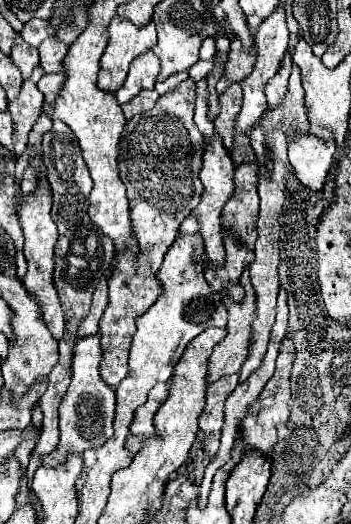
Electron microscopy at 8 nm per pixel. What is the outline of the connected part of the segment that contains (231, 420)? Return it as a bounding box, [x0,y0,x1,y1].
[198,288,288,508]

